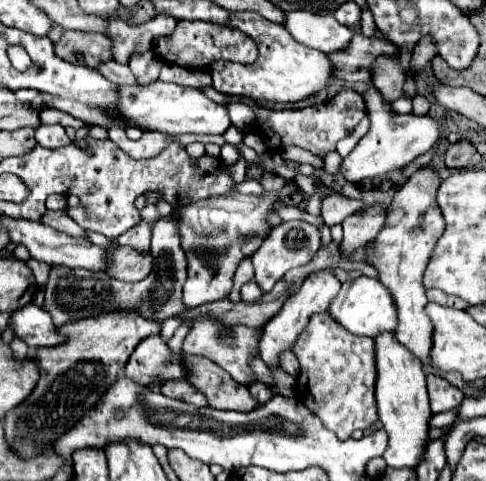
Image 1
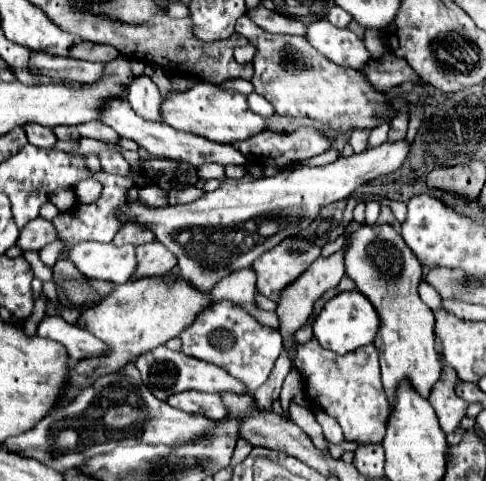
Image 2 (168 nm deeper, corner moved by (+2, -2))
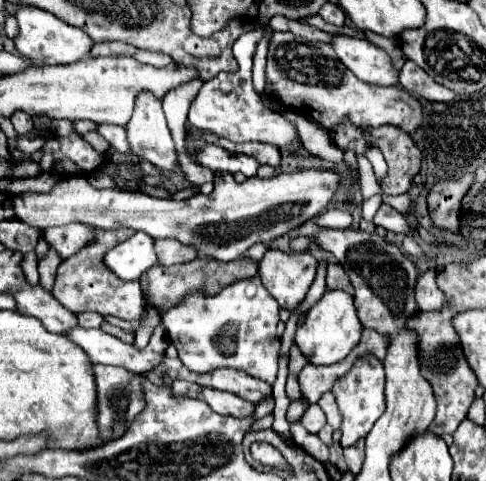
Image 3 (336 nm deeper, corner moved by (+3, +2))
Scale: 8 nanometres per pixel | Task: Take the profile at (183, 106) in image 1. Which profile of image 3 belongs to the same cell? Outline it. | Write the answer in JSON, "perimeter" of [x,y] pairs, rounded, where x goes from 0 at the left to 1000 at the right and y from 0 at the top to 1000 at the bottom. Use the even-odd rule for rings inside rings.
{"perimeter":[[[541,52],[533,60],[512,64],[508,73],[496,73],[477,98],[492,148],[488,152],[451,152],[442,164],[422,168],[409,198],[397,206],[389,227],[389,256],[418,272],[438,272],[451,285],[463,285],[479,297],[508,297],[508,293],[533,293],[574,306],[578,314],[591,314],[595,322],[611,322],[619,306],[615,277],[607,260],[586,247],[578,235],[553,227],[537,198],[516,177],[516,135],[521,135],[521,110],[529,85],[541,77]]]}

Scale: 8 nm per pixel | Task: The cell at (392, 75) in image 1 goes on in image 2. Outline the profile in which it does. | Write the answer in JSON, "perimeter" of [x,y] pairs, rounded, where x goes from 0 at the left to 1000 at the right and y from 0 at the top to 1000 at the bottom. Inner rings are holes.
{"perimeter":[[[733,268],[733,272],[724,272],[724,281],[720,281],[720,293],[716,293],[716,297],[724,301],[726,314],[733,314],[733,320],[753,310],[761,277],[765,277],[765,268]]]}

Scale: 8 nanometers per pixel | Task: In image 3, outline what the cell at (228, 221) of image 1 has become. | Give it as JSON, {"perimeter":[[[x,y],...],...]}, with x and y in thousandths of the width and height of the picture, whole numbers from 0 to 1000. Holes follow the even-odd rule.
{"perimeter":[[[652,351],[578,360],[558,372],[516,368],[496,385],[475,360],[447,360],[434,405],[397,405],[381,418],[356,418],[253,397],[245,389],[195,393],[179,368],[150,364],[130,368],[101,401],[43,401],[23,410],[23,430],[39,459],[80,472],[84,480],[138,464],[175,464],[204,476],[270,472],[315,489],[315,497],[368,497],[372,505],[397,509],[409,530],[479,543],[500,534],[516,509],[553,505],[665,443],[693,389],[693,360]]]}

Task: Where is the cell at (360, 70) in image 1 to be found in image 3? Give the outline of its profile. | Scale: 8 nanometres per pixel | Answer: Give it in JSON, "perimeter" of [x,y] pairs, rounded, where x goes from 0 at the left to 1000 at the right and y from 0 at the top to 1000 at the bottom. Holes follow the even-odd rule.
{"perimeter":[[[837,127],[825,143],[825,181],[879,210],[916,210],[920,214],[940,202],[928,185],[895,173],[895,164],[887,164],[862,135],[854,135],[846,127]]]}

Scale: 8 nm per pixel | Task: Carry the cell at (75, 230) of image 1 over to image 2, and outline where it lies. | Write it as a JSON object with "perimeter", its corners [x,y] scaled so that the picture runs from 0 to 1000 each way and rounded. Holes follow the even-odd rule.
{"perimeter":[[[70,455],[62,459],[45,480],[41,480],[41,493],[37,493],[37,514],[49,522],[49,518],[66,518],[66,522],[82,522],[91,509],[115,501],[119,489],[115,489],[115,476],[107,472],[103,459],[95,455]]]}

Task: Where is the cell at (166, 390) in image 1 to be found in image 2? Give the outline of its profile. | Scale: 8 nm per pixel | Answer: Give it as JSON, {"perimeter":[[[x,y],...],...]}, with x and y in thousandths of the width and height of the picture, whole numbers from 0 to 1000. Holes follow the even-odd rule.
{"perimeter":[[[374,813],[346,830],[354,846],[391,859],[420,859],[432,871],[457,875],[465,867],[465,846],[453,834],[449,817],[416,817],[416,813]]]}

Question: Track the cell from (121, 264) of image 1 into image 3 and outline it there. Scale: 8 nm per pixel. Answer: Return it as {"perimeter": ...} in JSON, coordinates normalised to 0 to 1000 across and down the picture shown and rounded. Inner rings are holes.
{"perimeter":[[[323,497],[319,526],[327,534],[327,551],[364,551],[405,538],[397,514],[385,514],[360,497]]]}

